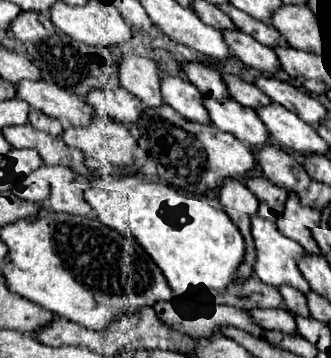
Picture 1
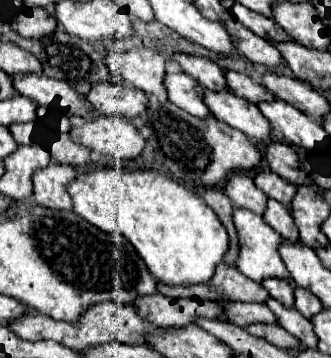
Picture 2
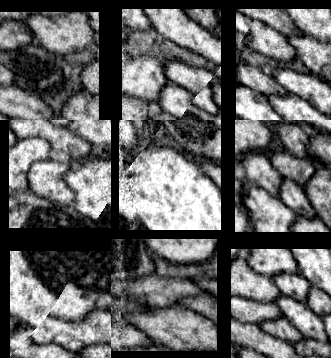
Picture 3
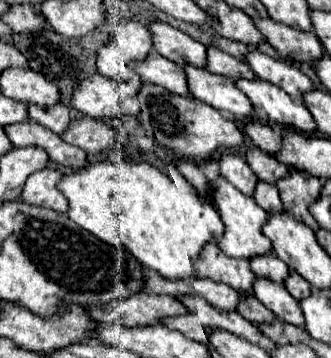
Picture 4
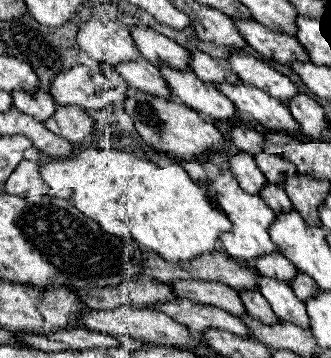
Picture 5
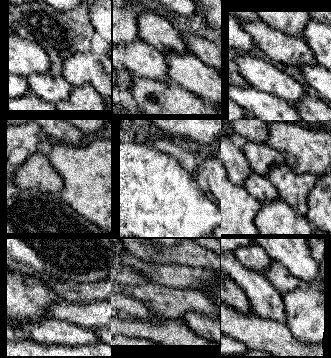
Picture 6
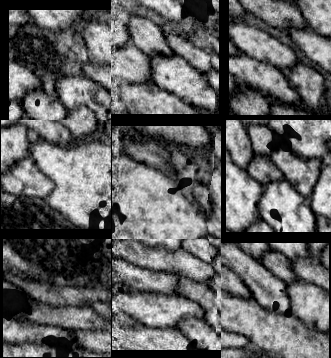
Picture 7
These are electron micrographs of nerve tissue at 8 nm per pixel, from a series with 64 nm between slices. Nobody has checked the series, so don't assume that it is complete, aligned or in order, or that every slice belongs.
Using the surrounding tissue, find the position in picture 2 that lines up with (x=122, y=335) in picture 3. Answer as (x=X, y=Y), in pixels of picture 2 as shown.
(x=119, y=350)

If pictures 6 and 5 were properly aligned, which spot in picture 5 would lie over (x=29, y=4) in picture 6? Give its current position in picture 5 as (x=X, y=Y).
(x=11, y=16)

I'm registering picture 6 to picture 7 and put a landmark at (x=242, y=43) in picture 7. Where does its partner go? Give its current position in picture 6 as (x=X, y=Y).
(x=242, y=69)

